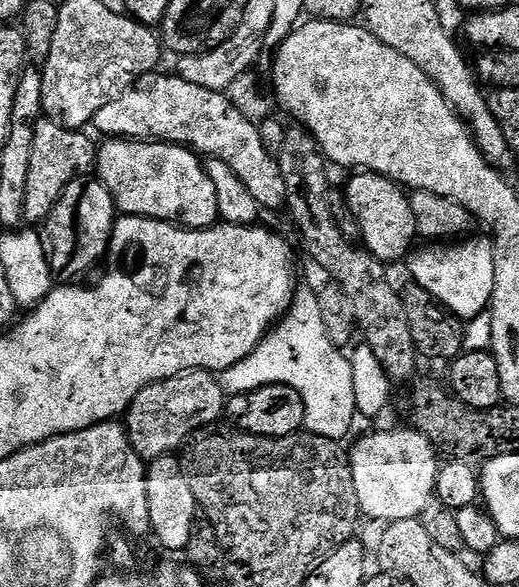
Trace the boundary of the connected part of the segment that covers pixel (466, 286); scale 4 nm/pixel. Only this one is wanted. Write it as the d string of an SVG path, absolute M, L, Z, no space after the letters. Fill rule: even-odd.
M489 237L474 238L471 242L462 241L466 240L454 240L449 244L426 244L423 250L415 249L409 255L408 263L410 274L414 277L411 279L417 285L452 311L459 320L467 320L476 317L481 310L483 313L490 305L494 244Z

